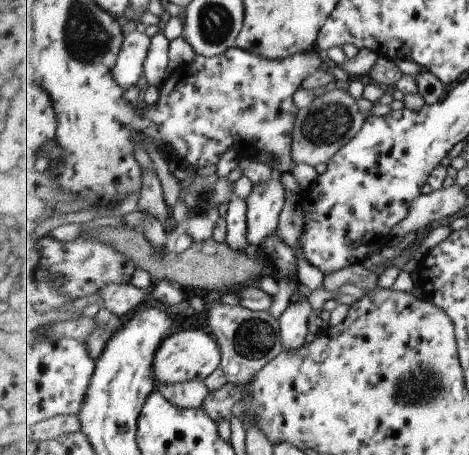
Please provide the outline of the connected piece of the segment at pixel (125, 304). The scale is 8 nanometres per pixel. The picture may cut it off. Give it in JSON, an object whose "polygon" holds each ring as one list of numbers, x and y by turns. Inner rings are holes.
{"polygon":[[108,284,100,290,103,306,122,318,131,316,146,300,147,291,134,284]]}

